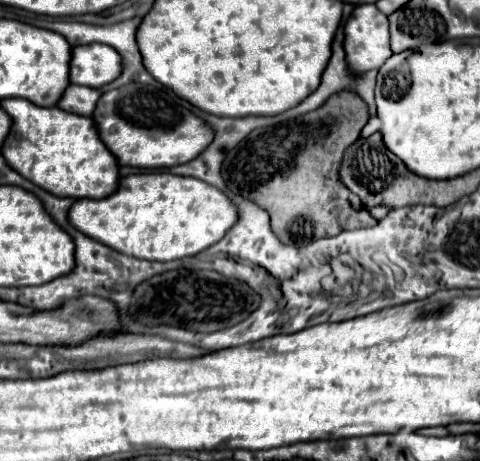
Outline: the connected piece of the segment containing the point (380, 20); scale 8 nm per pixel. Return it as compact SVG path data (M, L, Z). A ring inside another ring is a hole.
M376 4L356 6L344 24L344 52L352 72L380 70L392 56L388 18Z

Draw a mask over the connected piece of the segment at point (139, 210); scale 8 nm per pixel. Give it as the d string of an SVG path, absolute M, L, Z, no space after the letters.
M148 172L148 174L130 174L118 180L116 192L100 200L76 200L68 210L68 222L84 236L100 240L108 244L108 248L118 250L122 254L142 258L142 260L156 260L168 262L186 256L194 256L204 248L216 244L226 230L236 222L236 206L214 186L200 182L198 178L176 176L170 172Z

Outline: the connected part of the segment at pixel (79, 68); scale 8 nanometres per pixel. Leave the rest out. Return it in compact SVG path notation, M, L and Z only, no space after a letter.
M106 44L74 46L70 60L70 84L102 88L120 76L120 56Z

